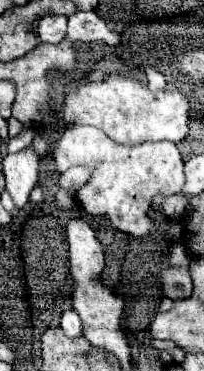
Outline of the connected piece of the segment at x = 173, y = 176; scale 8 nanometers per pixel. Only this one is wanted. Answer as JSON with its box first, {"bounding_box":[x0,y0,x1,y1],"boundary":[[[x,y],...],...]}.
{"bounding_box":[53,125,185,233],"boundary":[[[77,125],[65,129],[65,133],[61,135],[61,139],[53,149],[53,161],[59,173],[65,173],[69,167],[93,169],[91,179],[85,183],[85,187],[77,191],[77,199],[89,215],[109,217],[113,227],[123,233],[133,231],[133,227],[129,225],[131,225],[131,217],[137,215],[137,211],[147,215],[153,195],[157,193],[175,195],[185,185],[183,159],[173,143],[161,141],[157,145],[125,147],[125,145],[117,145],[97,127],[89,127],[89,125]]]}

